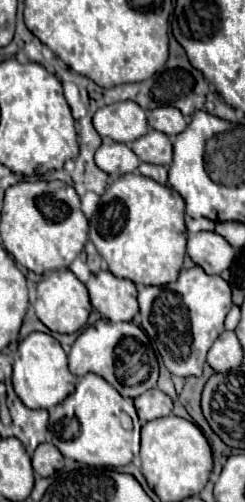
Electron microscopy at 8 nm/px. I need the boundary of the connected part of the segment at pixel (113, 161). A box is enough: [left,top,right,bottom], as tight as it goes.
[95,140,139,176]

